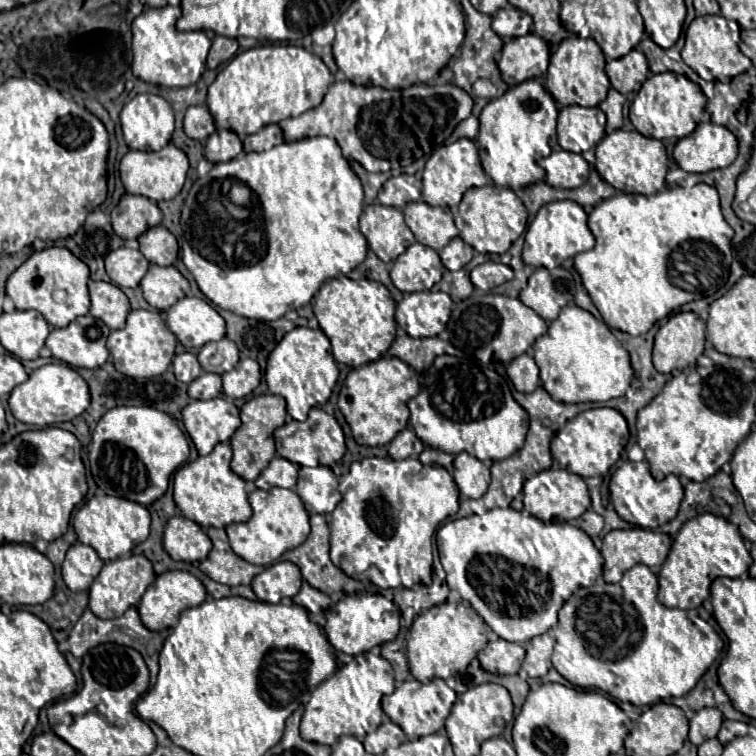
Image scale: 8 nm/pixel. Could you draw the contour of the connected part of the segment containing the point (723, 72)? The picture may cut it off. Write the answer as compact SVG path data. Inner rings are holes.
M721 14L697 16L685 32L685 46L681 50L683 62L703 80L731 82L731 78L747 72L753 66L751 60L739 50L740 33L740 26L735 21L725 20Z

